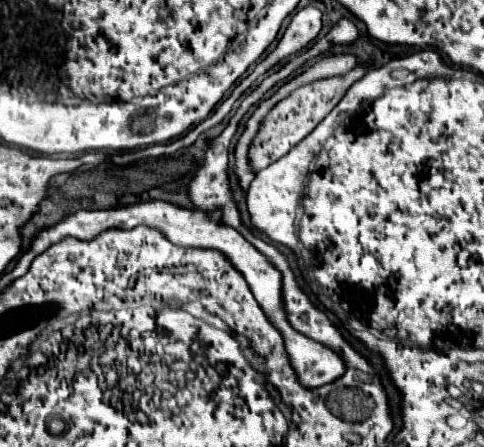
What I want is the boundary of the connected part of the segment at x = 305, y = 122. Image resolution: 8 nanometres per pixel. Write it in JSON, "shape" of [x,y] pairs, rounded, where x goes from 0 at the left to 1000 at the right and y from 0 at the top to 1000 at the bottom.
{"shape":[[[733,148],[717,170],[705,174],[676,174],[676,179],[655,179],[643,183],[634,192],[614,197],[597,219],[589,219],[589,228],[581,224],[548,264],[539,295],[531,300],[519,336],[514,336],[514,353],[523,358],[523,371],[531,380],[543,380],[548,371],[556,371],[560,362],[576,358],[585,345],[593,345],[614,318],[622,318],[692,237],[696,228],[713,215],[717,197],[742,179],[754,166],[754,152]]]}

